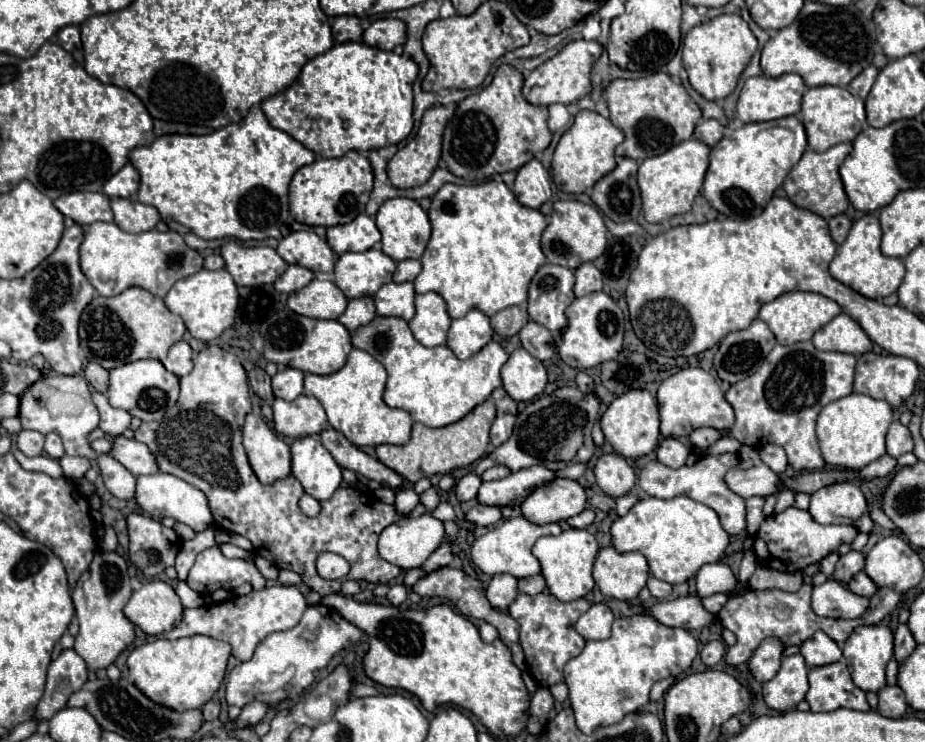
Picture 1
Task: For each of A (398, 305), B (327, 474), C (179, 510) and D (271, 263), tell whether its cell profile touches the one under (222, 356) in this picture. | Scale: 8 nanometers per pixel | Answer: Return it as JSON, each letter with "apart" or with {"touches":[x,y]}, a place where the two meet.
{"A":"apart","B":{"touches":[298,482]},"C":{"touches":[194,488]},"D":"apart"}

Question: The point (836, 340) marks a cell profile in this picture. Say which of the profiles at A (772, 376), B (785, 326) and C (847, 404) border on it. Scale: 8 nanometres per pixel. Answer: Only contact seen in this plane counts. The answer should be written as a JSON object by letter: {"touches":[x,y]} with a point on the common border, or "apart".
{"A":{"touches":[832,351]},"B":{"touches":[825,324]},"C":"apart"}

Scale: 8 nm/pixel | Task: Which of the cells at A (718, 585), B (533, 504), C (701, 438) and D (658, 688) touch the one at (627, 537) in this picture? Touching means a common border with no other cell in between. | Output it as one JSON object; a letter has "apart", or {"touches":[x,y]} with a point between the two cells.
{"A":{"touches":[706,563]},"B":"apart","C":"apart","D":"apart"}

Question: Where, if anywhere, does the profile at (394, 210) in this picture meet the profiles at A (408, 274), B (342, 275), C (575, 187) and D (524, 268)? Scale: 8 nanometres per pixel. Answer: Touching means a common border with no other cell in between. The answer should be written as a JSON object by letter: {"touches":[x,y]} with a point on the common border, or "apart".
{"A":{"touches":[408,258]},"B":{"touches":[387,254]},"C":"apart","D":{"touches":[430,234]}}

